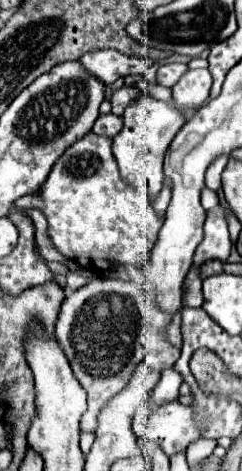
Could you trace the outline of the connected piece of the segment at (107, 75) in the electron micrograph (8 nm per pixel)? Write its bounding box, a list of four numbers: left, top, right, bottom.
[80,49,152,85]

